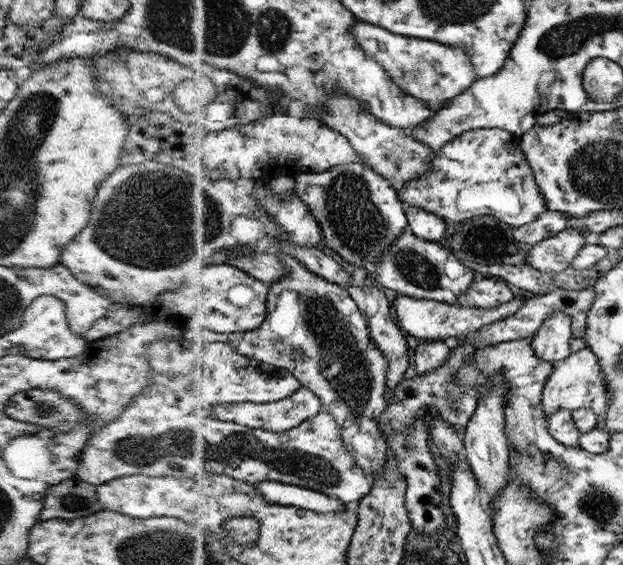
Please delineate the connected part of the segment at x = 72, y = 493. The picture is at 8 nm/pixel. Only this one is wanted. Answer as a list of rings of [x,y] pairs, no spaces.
[[[76,476],[65,479],[62,483],[50,485],[46,489],[42,511],[38,515],[39,521],[48,521],[52,518],[73,520],[88,517],[92,512],[104,509],[102,503],[98,501],[96,492],[96,485],[78,480]]]

